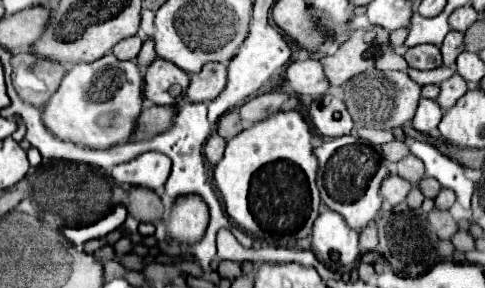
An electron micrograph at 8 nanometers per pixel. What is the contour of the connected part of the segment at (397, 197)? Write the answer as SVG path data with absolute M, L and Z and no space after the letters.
M390 172L390 176L386 176L380 184L380 194L384 198L384 208L390 208L390 206L396 206L396 204L404 202L408 192L410 192L410 182L406 182L396 172Z

